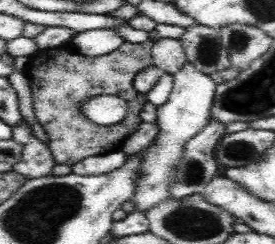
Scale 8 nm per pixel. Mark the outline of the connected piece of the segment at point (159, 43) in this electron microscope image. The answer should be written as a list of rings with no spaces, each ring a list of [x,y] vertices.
[[[161,38],[157,39],[151,50],[152,64],[164,70],[167,74],[175,74],[181,70],[188,60],[179,39]]]

